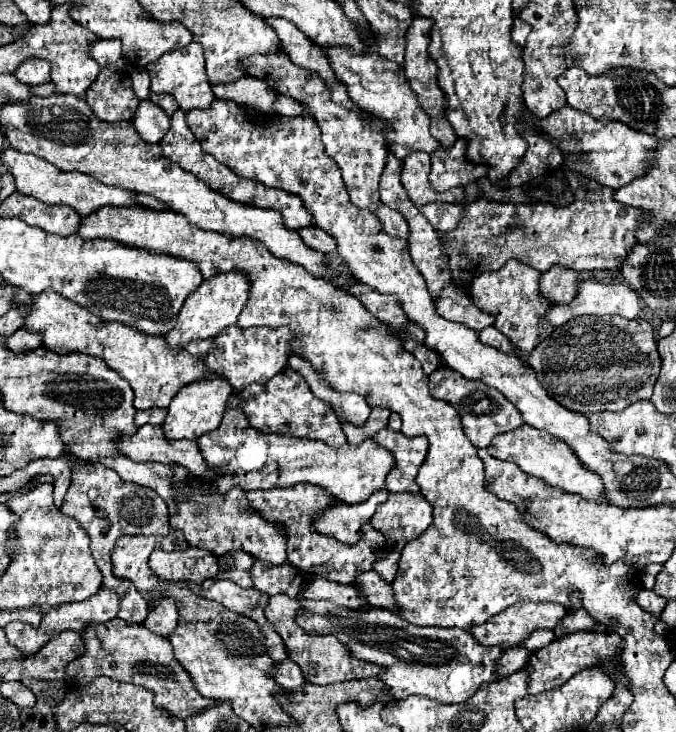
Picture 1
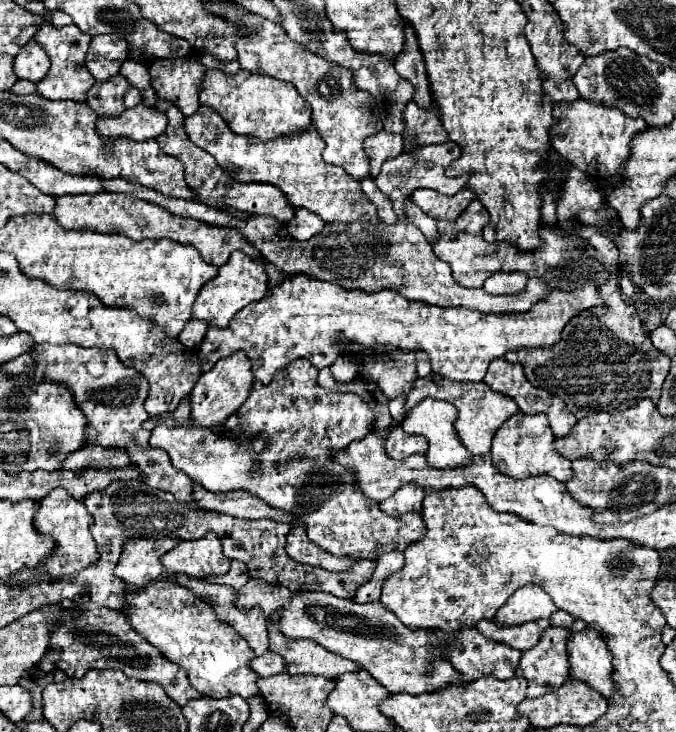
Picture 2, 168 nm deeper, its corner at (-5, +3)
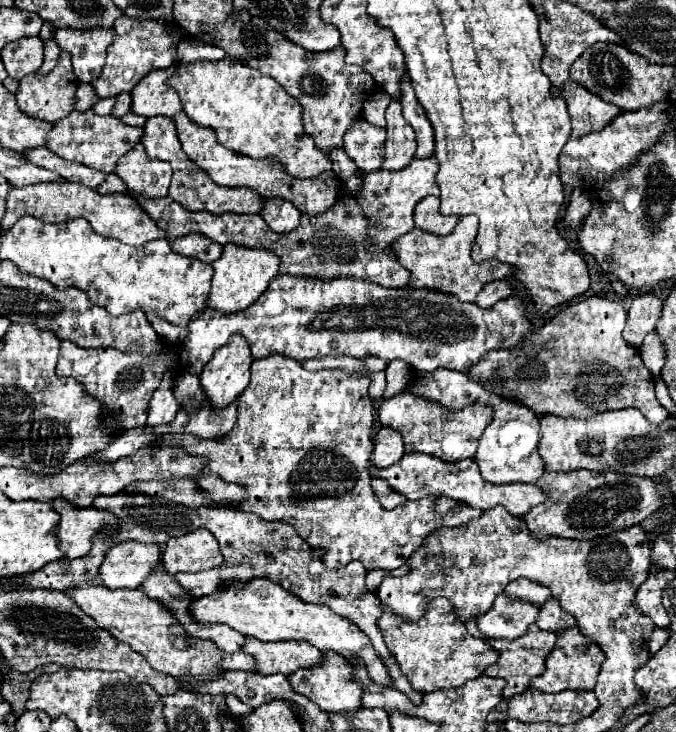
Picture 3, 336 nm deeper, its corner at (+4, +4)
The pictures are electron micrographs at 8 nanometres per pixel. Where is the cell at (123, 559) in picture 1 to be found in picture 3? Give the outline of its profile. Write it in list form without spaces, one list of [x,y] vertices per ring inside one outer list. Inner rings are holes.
[[[119,542],[107,550],[99,576],[105,588],[137,590],[159,564],[159,558],[161,548],[157,544]]]

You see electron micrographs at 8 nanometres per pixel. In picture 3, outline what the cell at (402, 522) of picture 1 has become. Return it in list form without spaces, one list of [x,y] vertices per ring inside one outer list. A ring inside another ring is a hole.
[[[373,478],[373,492],[377,494],[381,506],[387,508],[387,510],[393,510],[395,506],[399,506],[399,504],[403,504],[407,500],[407,498],[403,498],[403,494],[391,490],[391,486],[381,478]]]

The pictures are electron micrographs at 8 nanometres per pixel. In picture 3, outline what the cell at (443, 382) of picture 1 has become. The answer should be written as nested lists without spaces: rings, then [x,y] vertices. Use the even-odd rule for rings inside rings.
[[[401,392],[389,400],[379,402],[379,422],[385,428],[397,430],[403,436],[405,452],[423,452],[431,454],[443,462],[459,462],[473,458],[477,450],[477,440],[483,434],[485,426],[491,422],[493,410],[483,404],[473,404],[469,408],[449,412],[439,404],[429,404],[423,398],[417,398],[409,392]]]

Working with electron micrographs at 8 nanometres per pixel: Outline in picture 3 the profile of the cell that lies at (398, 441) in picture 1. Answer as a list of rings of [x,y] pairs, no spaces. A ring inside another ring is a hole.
[[[381,428],[373,440],[371,464],[377,468],[389,468],[403,456],[403,438],[391,428]]]

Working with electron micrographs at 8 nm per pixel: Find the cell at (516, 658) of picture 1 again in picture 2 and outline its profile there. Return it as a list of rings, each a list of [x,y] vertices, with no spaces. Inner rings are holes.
[[[462,629],[454,637],[456,637],[456,641],[454,639],[448,641],[450,651],[446,653],[446,659],[462,673],[460,681],[470,683],[470,681],[476,681],[476,679],[480,679],[484,675],[492,675],[496,679],[510,679],[514,675],[522,651],[512,649],[508,645],[502,645],[502,643],[496,643],[492,639],[486,639],[476,629]]]

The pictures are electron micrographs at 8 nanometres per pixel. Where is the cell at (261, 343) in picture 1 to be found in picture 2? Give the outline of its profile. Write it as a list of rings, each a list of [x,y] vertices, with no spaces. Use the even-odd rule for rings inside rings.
[[[294,275],[268,291],[268,297],[236,313],[226,329],[208,327],[198,359],[200,369],[208,371],[218,359],[242,351],[252,361],[254,379],[268,385],[284,365],[302,357],[316,369],[332,365],[340,353],[336,339],[342,333],[346,341],[356,341],[366,347],[382,343],[404,351],[422,349],[428,353],[434,373],[452,381],[482,381],[492,359],[518,347],[550,347],[558,343],[564,325],[574,315],[594,305],[604,305],[604,299],[598,293],[598,285],[592,281],[586,281],[572,291],[556,289],[528,313],[486,315],[480,311],[440,309],[424,301],[408,301],[396,291],[346,291],[330,281]]]

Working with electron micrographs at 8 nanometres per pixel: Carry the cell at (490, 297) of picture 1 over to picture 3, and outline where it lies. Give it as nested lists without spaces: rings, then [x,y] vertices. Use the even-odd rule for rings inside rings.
[[[495,280],[487,286],[483,286],[483,290],[477,294],[475,304],[479,304],[479,308],[491,308],[493,304],[497,304],[503,298],[511,296],[511,286],[507,280]]]

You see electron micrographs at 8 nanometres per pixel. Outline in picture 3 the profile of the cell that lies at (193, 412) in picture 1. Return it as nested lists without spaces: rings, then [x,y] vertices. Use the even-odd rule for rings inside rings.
[[[231,336],[231,340],[207,362],[201,374],[201,386],[215,410],[225,408],[241,396],[249,384],[251,362],[253,356],[243,336]]]

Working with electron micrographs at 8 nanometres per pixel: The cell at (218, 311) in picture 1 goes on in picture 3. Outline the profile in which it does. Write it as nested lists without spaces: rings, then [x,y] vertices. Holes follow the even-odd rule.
[[[225,244],[223,254],[219,260],[213,262],[213,286],[209,294],[209,306],[223,310],[223,312],[239,312],[251,306],[263,290],[269,286],[269,280],[279,272],[279,256],[275,256],[267,248],[245,248],[237,244]]]

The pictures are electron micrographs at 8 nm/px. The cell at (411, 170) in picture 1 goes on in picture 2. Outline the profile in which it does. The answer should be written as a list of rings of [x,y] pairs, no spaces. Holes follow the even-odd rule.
[[[416,189],[416,193],[412,193],[412,201],[434,219],[456,219],[472,199],[476,199],[476,193],[470,189],[462,189],[452,197],[440,195],[432,189]]]

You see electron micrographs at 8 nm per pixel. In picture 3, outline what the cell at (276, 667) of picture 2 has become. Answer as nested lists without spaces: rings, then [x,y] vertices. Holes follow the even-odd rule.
[[[235,652],[229,656],[223,654],[219,668],[223,668],[223,670],[255,670],[255,660],[249,660],[249,656],[245,652]]]

